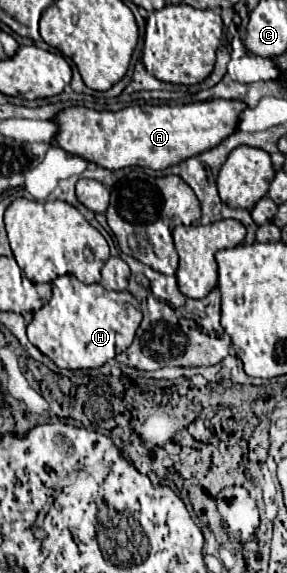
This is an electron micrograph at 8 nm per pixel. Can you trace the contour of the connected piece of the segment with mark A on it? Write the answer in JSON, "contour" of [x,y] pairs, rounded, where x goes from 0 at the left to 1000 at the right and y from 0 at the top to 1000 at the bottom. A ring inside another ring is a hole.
{"contour":[[[718,175],[641,185],[488,182],[411,195],[341,195],[293,185],[251,185],[188,206],[209,220],[188,248],[230,265],[286,272],[376,297],[446,290],[571,297],[760,255],[815,234],[850,188],[857,182],[836,175]]]}

